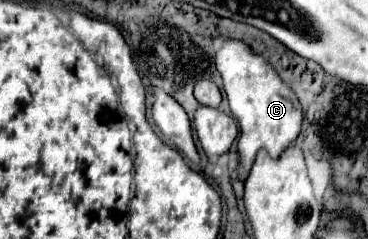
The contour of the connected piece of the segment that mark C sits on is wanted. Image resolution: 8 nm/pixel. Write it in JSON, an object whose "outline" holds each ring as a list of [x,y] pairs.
{"outline":[[[224,41],[220,51],[216,53],[216,67],[224,79],[224,91],[230,103],[232,117],[238,123],[238,179],[246,181],[256,155],[266,149],[272,159],[282,155],[298,137],[302,111],[298,99],[292,95],[290,87],[280,81],[276,71],[262,59],[252,53],[246,43],[240,41]]]}

